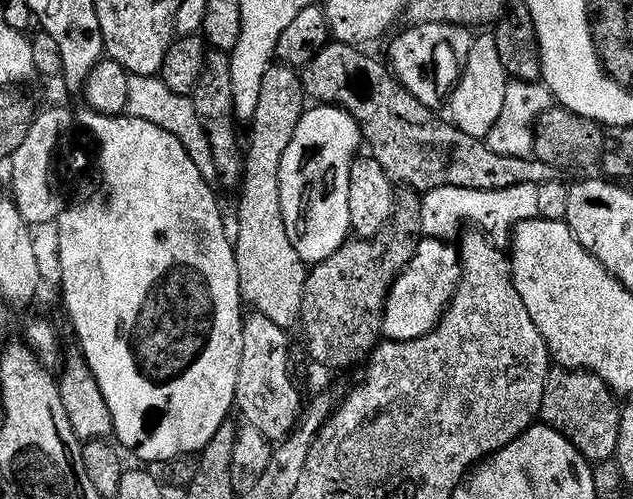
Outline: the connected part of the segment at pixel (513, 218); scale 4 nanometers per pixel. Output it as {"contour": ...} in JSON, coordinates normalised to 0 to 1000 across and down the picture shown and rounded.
{"contour":[[[823,369],[796,381],[742,381],[741,377],[690,377],[676,381],[667,391],[665,457],[668,477],[711,479],[712,459],[724,445],[744,445],[746,455],[755,457],[774,473],[782,491],[795,497],[806,487],[817,449],[829,441],[852,435],[848,425],[848,373]]]}

